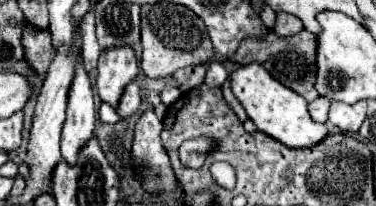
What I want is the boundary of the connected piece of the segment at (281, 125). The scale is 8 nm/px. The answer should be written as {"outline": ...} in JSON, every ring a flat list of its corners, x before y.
{"outline":[[250,63,244,67,238,67,232,75,232,91,238,97,238,101,244,105,248,117,254,121,256,129,270,135,272,139,280,139,290,149,306,149,318,145,326,135,330,135,326,125,320,125,310,119,308,115,308,103,302,99,302,95,294,93,292,89,278,83,262,65]]}

